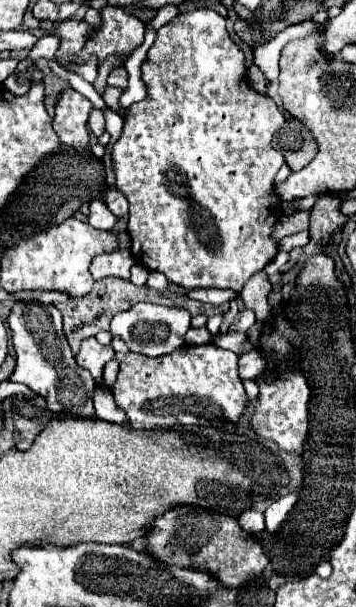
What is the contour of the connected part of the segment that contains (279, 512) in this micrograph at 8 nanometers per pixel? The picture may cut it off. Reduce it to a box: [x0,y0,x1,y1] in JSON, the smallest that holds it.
[264,491,298,533]

